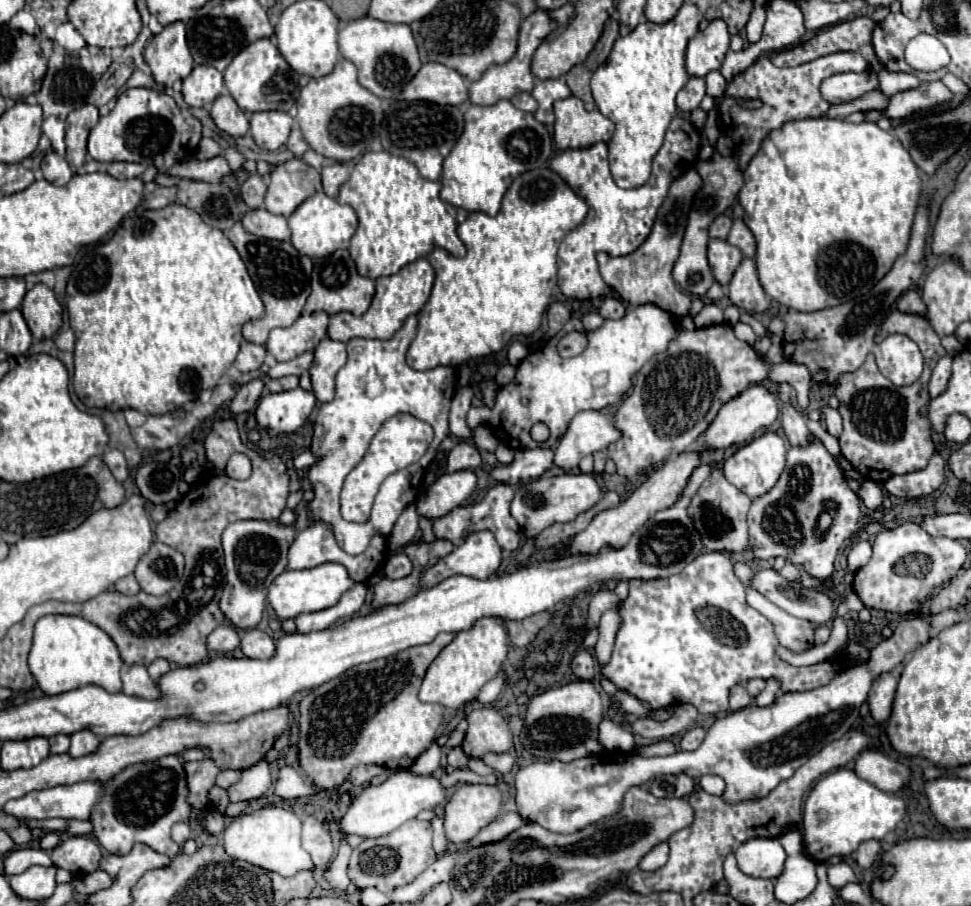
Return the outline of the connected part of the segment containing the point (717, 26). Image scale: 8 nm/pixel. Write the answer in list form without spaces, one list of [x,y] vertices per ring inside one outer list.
[[[713,20],[705,30],[697,32],[689,40],[687,52],[685,52],[685,68],[687,68],[687,73],[691,74],[691,76],[707,76],[711,70],[719,70],[723,60],[725,60],[725,54],[729,50],[730,40],[727,24],[723,20]]]

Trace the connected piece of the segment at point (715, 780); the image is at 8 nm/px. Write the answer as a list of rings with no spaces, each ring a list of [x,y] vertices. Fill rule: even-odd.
[[[701,776],[701,788],[707,794],[717,794],[719,796],[725,790],[725,782],[719,776]]]

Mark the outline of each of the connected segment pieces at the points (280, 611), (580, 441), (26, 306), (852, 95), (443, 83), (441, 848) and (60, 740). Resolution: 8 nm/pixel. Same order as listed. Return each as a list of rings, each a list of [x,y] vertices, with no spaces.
[[[327,562],[321,566],[309,568],[309,570],[285,570],[269,586],[267,602],[271,604],[271,608],[279,620],[287,620],[287,618],[295,618],[303,612],[317,612],[317,610],[337,604],[341,594],[345,590],[349,590],[351,586],[355,586],[355,582],[349,578],[347,570],[341,564]]]
[[[581,410],[571,422],[565,436],[555,450],[555,464],[559,468],[577,468],[579,460],[591,452],[605,450],[621,438],[615,418],[601,410]]]
[[[35,284],[23,298],[21,304],[23,318],[27,318],[27,326],[37,340],[53,338],[61,328],[63,308],[55,300],[55,294],[45,284]]]
[[[843,72],[843,74],[833,74],[831,78],[825,78],[819,90],[823,94],[823,100],[831,104],[839,104],[839,102],[855,100],[865,92],[875,90],[877,86],[879,86],[879,80],[873,72],[863,72],[863,74]]]
[[[427,62],[419,68],[419,74],[407,82],[407,90],[403,90],[397,100],[427,100],[459,106],[467,102],[467,96],[467,82],[459,72],[437,62]]]
[[[435,814],[431,818],[431,826],[433,826],[433,848],[435,848],[437,854],[443,854],[447,850],[447,846],[449,846],[449,840],[443,834],[443,820],[441,820],[441,816]]]
[[[65,734],[51,736],[49,742],[51,742],[51,754],[63,754],[69,750],[69,736],[65,736]]]

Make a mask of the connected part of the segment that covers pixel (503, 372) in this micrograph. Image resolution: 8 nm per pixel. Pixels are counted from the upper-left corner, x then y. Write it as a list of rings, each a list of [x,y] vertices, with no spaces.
[[[505,364],[505,366],[499,368],[499,372],[497,372],[497,376],[495,376],[495,384],[501,388],[501,386],[505,386],[507,382],[511,382],[513,378],[515,378],[515,368],[513,368],[511,364]]]

